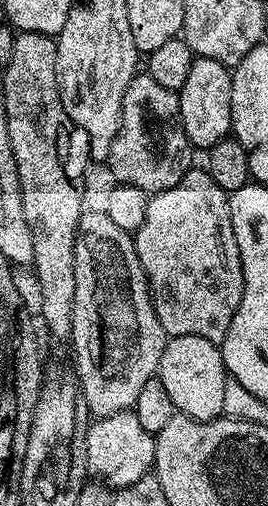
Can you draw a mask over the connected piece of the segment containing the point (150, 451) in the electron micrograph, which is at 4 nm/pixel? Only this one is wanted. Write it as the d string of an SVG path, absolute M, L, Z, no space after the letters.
M134 410L105 415L94 420L95 424L87 431L88 472L98 482L110 489L118 489L133 485L133 481L141 481L155 466L155 436L141 426Z

